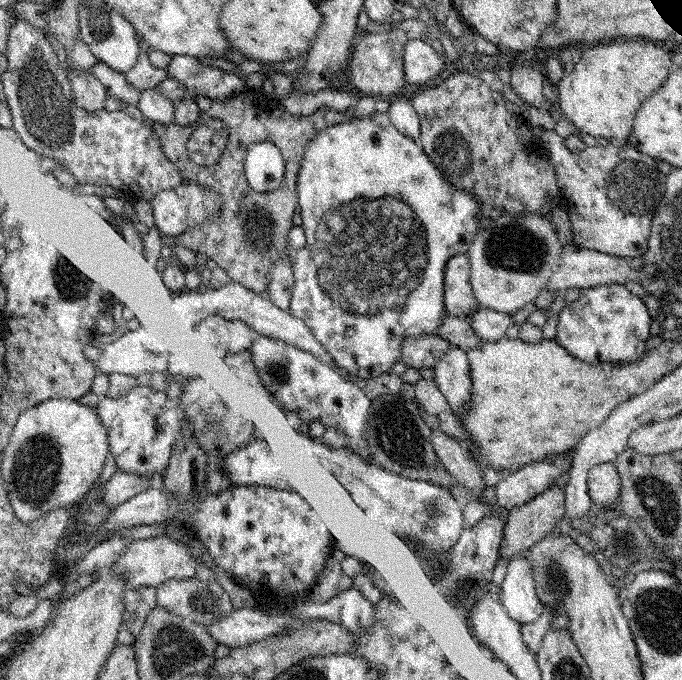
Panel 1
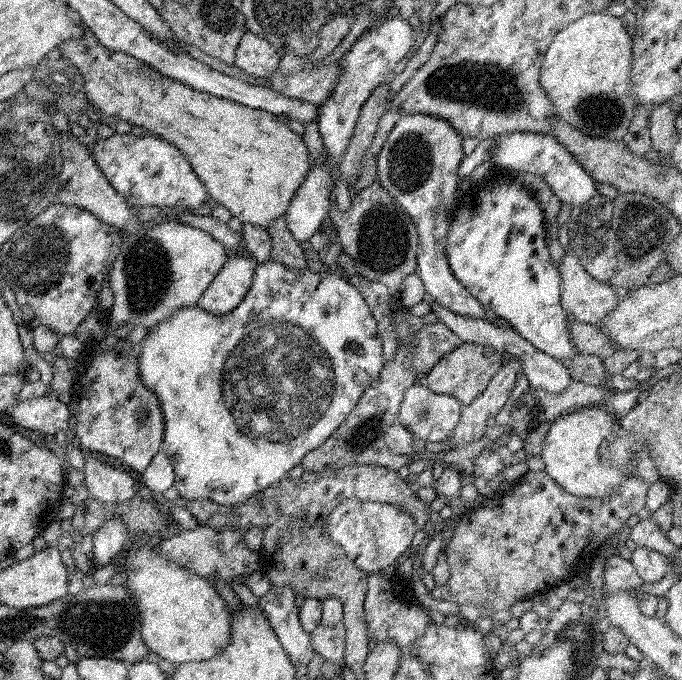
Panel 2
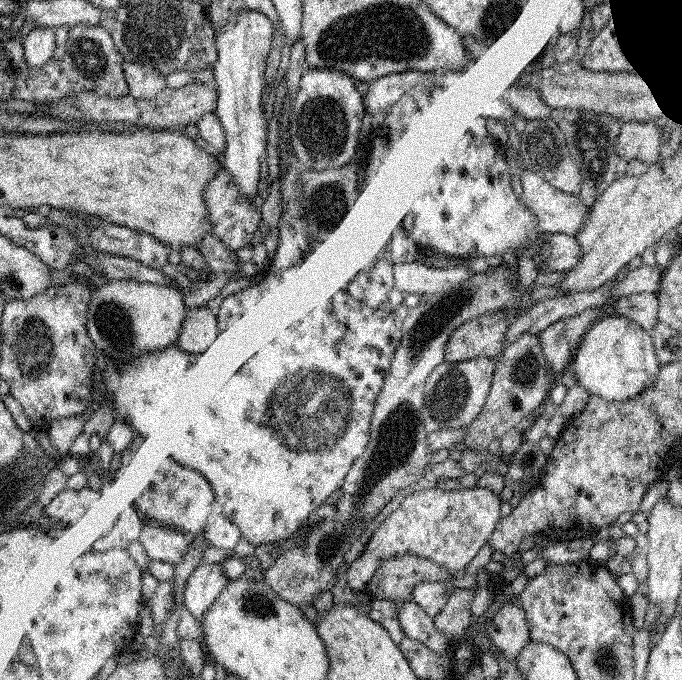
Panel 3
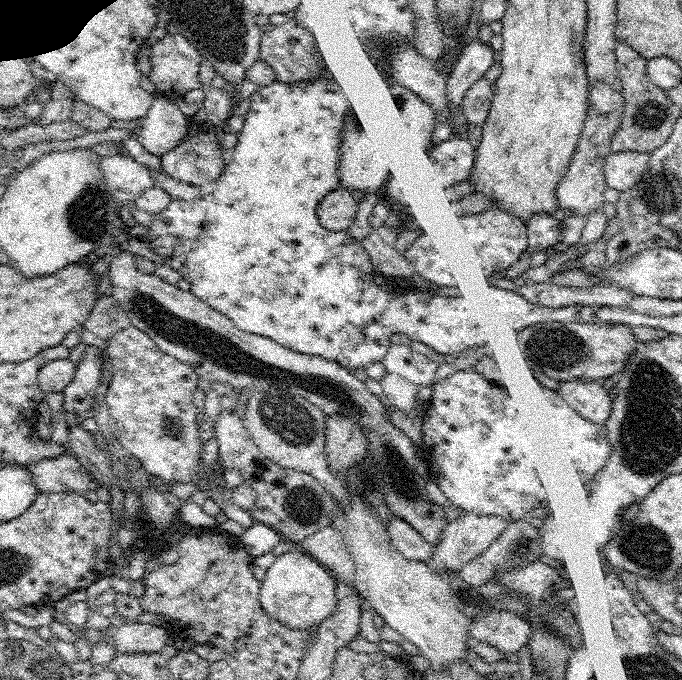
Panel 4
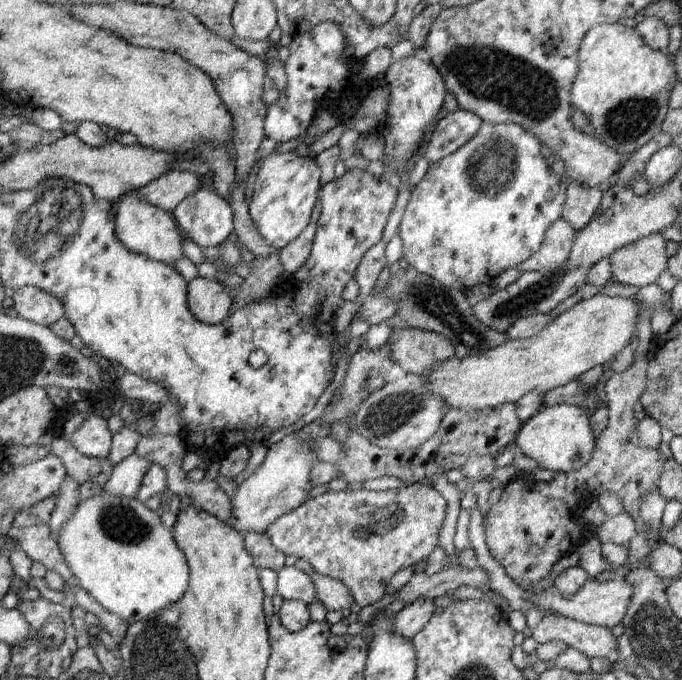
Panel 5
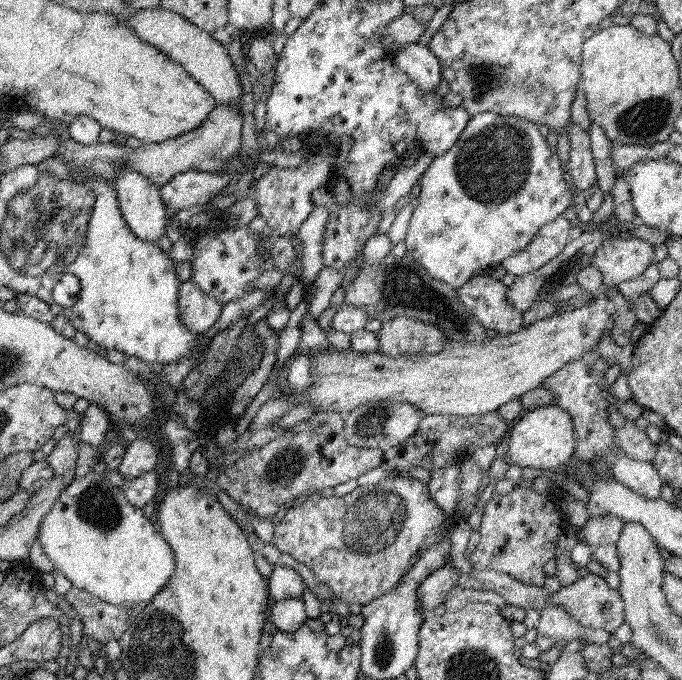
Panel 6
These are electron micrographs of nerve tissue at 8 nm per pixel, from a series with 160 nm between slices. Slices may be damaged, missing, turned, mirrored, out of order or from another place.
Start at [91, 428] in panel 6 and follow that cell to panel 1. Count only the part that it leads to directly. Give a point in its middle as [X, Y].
[421, 62]

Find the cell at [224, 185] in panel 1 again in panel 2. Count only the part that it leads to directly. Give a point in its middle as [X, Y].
[297, 555]

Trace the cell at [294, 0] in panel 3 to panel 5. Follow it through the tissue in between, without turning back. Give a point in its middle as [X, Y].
[134, 311]

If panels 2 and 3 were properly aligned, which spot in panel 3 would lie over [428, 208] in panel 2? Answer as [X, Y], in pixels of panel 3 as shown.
[355, 161]

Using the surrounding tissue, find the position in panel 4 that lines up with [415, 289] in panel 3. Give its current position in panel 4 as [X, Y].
[399, 402]

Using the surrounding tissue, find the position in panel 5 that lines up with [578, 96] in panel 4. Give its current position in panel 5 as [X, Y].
[171, 58]

